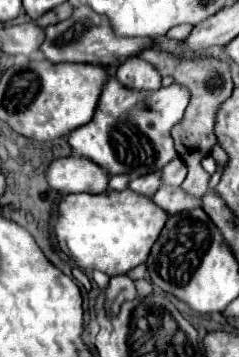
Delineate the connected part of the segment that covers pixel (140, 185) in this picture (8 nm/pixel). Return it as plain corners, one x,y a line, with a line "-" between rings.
150,174
150,176
140,176
136,180
130,182
128,186
130,190
134,190
136,194
142,194
142,196
154,196
154,192
160,188
160,174

